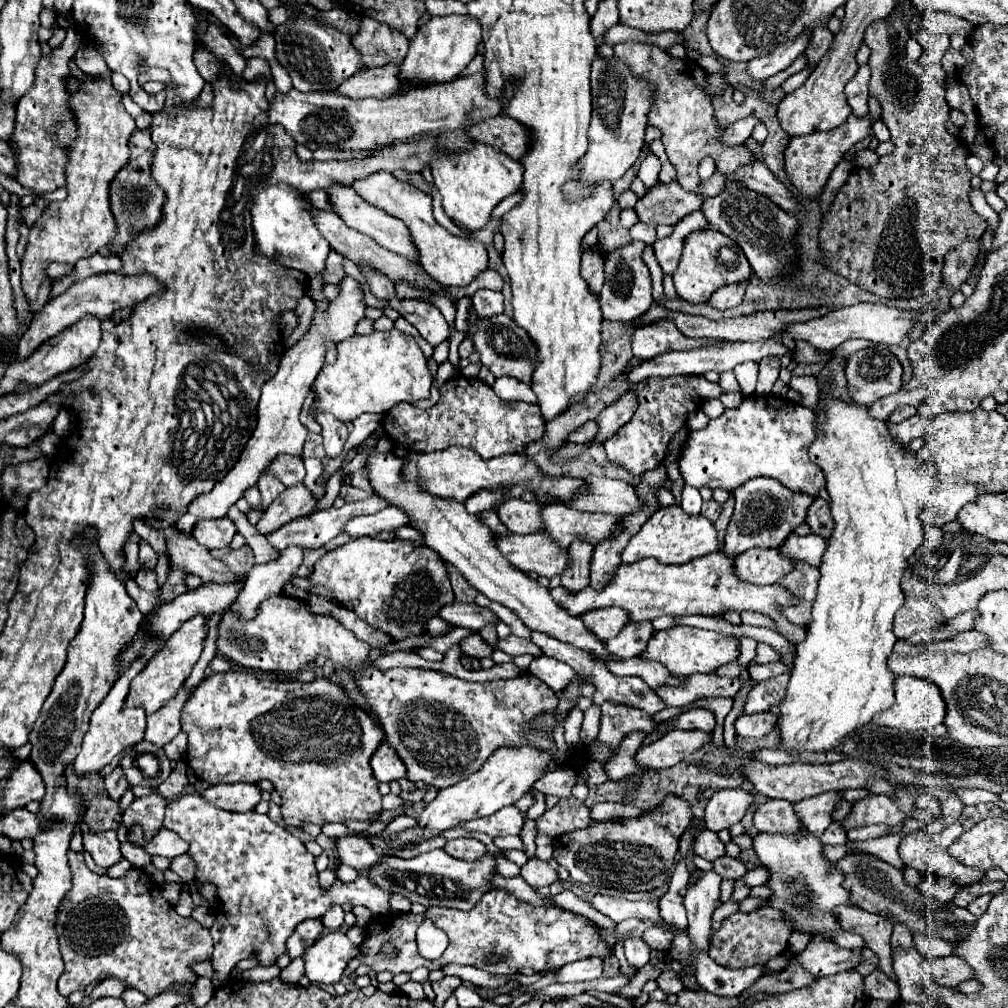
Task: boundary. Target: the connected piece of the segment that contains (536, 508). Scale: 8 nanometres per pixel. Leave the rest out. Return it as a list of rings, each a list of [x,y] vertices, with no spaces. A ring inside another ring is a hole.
[[[511,498],[499,508],[497,514],[499,520],[513,534],[537,534],[545,530],[541,520],[541,506],[535,502],[523,502],[519,498]]]

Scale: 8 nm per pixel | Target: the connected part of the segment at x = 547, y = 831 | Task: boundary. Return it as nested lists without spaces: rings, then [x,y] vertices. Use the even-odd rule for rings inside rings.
[[[561,798],[553,810],[547,810],[537,820],[537,834],[559,838],[573,830],[583,830],[593,826],[597,820],[591,816],[589,808],[577,798]]]

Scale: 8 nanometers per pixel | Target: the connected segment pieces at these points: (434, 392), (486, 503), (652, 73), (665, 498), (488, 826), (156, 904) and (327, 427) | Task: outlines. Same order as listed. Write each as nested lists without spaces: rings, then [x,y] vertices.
[[[448,360],[445,361],[439,366],[436,378],[432,382],[431,396],[429,400],[419,400],[419,402],[415,402],[415,406],[419,406],[419,408],[429,408],[429,406],[437,404],[440,400],[440,387],[447,380],[458,375],[459,369],[455,368]]]
[[[477,492],[477,496],[469,496],[469,500],[465,500],[465,508],[471,514],[481,514],[485,510],[491,510],[493,504],[497,504],[503,498],[505,492],[497,492],[497,496],[489,496],[489,492]]]
[[[623,42],[615,44],[615,56],[619,60],[625,60],[629,64],[631,72],[641,78],[649,78],[649,82],[657,84],[657,96],[655,96],[655,106],[649,112],[649,124],[657,126],[663,130],[663,146],[669,156],[669,162],[677,168],[677,180],[683,186],[683,190],[693,192],[697,184],[701,184],[697,176],[697,166],[699,160],[705,156],[711,156],[715,160],[717,172],[735,172],[741,164],[751,164],[755,158],[749,152],[749,148],[741,146],[731,146],[725,148],[717,140],[723,132],[721,126],[715,122],[711,98],[703,90],[703,74],[699,72],[699,64],[691,60],[677,60],[671,58],[667,52],[653,44],[639,44],[639,42]]]
[[[659,488],[659,490],[655,492],[655,496],[657,496],[657,506],[659,506],[659,508],[675,506],[675,504],[677,504],[677,500],[673,498],[673,494],[671,494],[669,488]]]
[[[509,806],[509,808],[501,808],[501,812],[495,812],[493,816],[469,820],[469,824],[461,824],[461,826],[471,832],[483,832],[491,838],[497,838],[497,836],[509,836],[509,834],[519,836],[523,822],[525,822],[525,816],[515,806]]]
[[[69,850],[69,866],[73,872],[73,888],[67,892],[57,914],[57,934],[63,934],[63,962],[65,970],[57,986],[61,995],[69,996],[75,990],[85,990],[99,976],[111,976],[123,980],[127,986],[137,988],[147,998],[157,996],[171,984],[195,984],[197,974],[189,968],[193,962],[205,962],[211,958],[213,940],[207,928],[197,924],[193,918],[179,916],[173,906],[163,898],[161,888],[145,876],[145,870],[131,868],[121,878],[109,878],[95,874],[85,866],[83,854]]]
[[[317,410],[315,418],[317,418],[317,422],[323,428],[321,436],[323,436],[323,442],[325,442],[327,458],[339,456],[341,450],[343,450],[343,444],[347,440],[347,434],[349,434],[347,426],[341,420],[337,420],[335,416],[331,416],[329,412],[323,412],[323,410]]]

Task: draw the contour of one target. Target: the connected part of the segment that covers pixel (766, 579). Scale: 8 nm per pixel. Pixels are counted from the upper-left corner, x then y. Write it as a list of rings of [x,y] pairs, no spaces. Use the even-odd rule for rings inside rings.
[[[753,548],[735,556],[735,572],[741,580],[753,584],[775,584],[785,578],[795,560],[781,554],[779,548]]]

